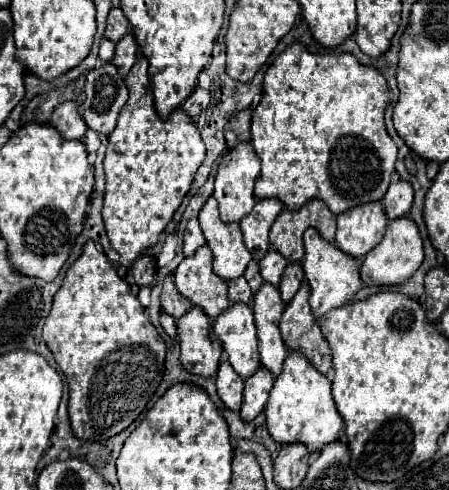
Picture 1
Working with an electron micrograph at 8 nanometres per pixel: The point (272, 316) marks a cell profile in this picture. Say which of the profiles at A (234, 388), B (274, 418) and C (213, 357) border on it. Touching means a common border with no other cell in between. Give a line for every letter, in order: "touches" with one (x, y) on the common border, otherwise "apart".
A: apart
B: touches (282, 364)
C: apart

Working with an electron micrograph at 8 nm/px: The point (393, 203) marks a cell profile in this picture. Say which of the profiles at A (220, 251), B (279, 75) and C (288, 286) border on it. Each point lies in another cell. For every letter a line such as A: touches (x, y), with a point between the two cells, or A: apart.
A: apart
B: touches (386, 190)
C: apart

